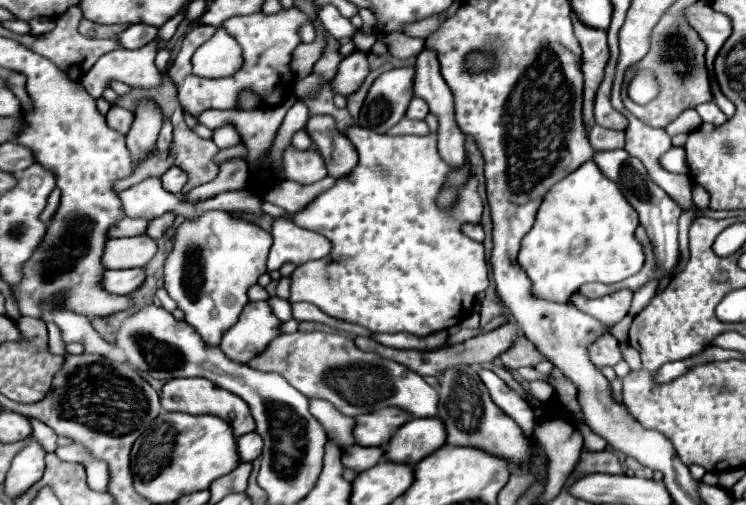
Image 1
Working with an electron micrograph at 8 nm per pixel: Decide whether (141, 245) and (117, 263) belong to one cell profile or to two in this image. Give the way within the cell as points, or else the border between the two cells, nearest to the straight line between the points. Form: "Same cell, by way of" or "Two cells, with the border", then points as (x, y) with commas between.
Same cell, by way of (129, 257)

